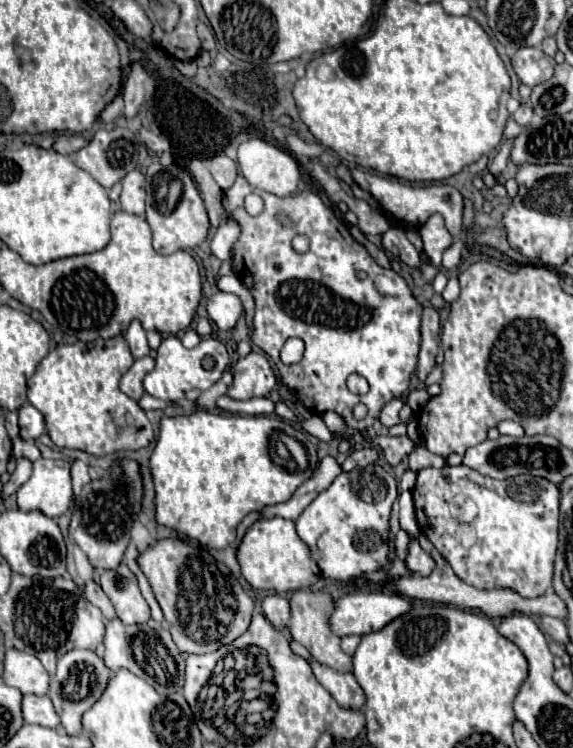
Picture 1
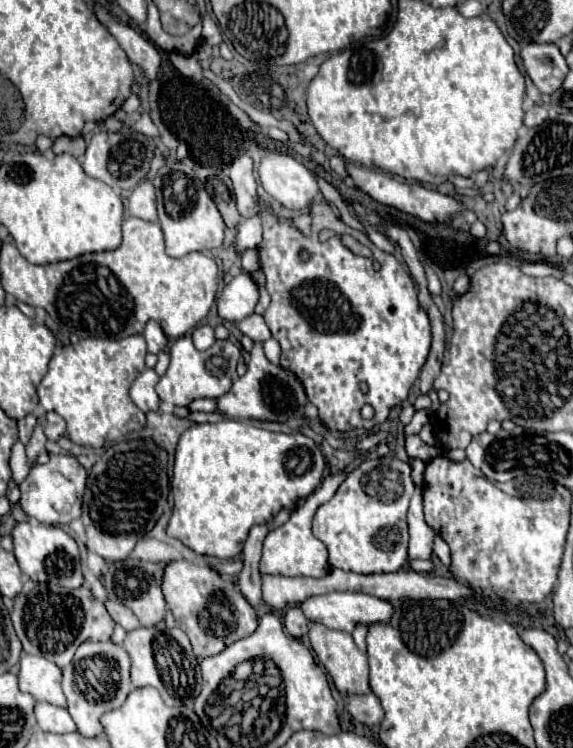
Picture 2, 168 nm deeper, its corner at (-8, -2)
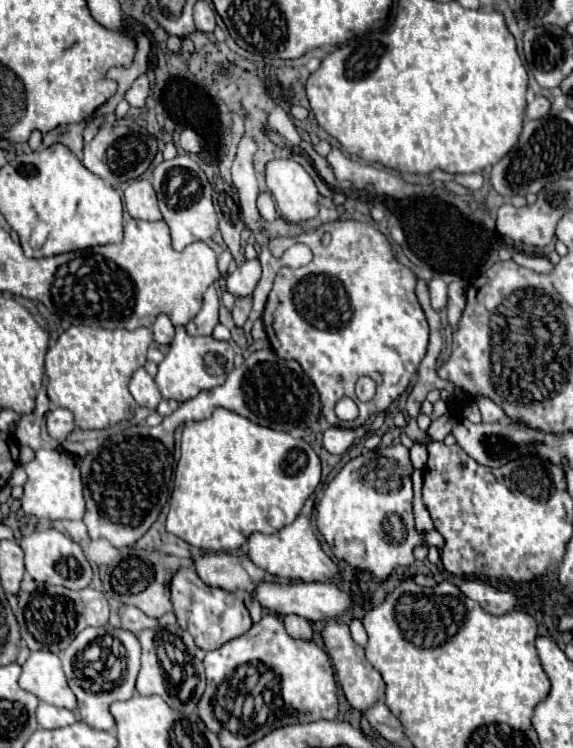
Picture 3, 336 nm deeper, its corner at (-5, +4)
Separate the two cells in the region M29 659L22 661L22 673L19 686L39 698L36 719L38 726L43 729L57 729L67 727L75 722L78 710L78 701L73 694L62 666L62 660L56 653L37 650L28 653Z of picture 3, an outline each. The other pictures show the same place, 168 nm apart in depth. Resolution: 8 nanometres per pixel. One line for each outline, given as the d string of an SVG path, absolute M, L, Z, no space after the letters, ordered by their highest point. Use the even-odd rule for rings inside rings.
M37 650L28 653L29 659L22 661L19 686L36 695L40 702L77 713L78 701L73 694L56 653Z
M40 702L36 709L36 719L40 728L57 729L71 725L78 717L77 713L68 711L68 709Z

